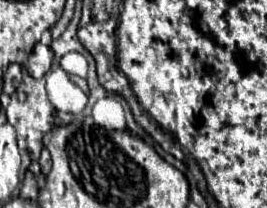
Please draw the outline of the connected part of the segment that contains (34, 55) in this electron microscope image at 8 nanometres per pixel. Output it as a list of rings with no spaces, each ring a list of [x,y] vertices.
[[[36,43],[36,47],[32,49],[28,61],[24,63],[24,69],[34,77],[34,79],[40,79],[44,77],[48,71],[50,71],[50,65],[54,61],[54,53],[48,45],[44,43]]]

